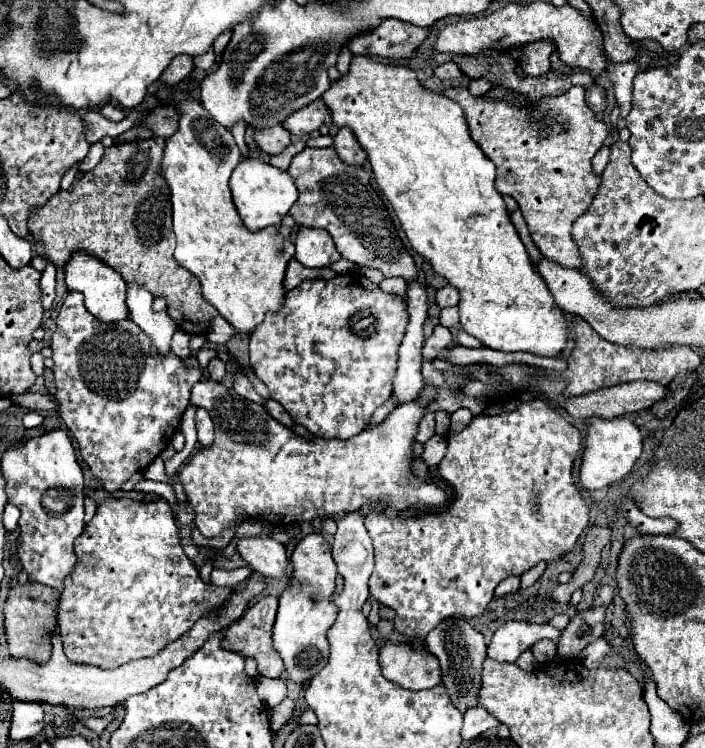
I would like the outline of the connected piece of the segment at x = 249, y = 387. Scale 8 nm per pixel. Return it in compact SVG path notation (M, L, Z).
M239 369L235 375L235 381L233 381L233 389L241 395L241 397L245 397L245 399L249 399L249 401L255 401L255 403L259 403L259 405L265 405L265 399L253 389L253 383L249 381L249 377Z

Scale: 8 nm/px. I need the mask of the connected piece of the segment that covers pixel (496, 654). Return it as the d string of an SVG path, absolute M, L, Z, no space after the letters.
M509 621L493 633L491 643L487 647L487 655L501 663L515 663L517 657L523 651L531 649L537 641L551 639L557 643L559 637L561 637L561 631L547 623L537 625L527 621Z

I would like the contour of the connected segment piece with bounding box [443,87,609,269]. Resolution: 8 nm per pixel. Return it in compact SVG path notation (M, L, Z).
M449 87L443 91L443 95L461 105L471 137L477 141L481 151L497 165L497 191L501 195L511 195L519 203L523 217L529 225L531 239L535 241L539 251L549 259L557 261L561 267L581 269L583 259L577 251L577 243L573 241L571 225L589 209L593 197L599 191L601 175L593 173L591 159L601 149L609 134L605 122L598 120L589 109L585 101L585 89L573 87L563 95L543 97L535 103L535 107L515 107L507 101L473 97L465 87Z

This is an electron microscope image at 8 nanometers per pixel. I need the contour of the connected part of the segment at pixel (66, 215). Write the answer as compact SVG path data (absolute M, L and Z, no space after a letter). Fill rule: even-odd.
M151 137L131 143L115 143L107 147L99 165L93 171L81 175L71 191L61 189L47 201L45 207L41 207L31 215L29 231L33 237L43 239L47 257L55 263L55 267L63 267L71 251L83 249L99 257L103 263L111 265L115 271L119 271L127 283L139 283L147 287L153 293L153 297L163 297L167 301L167 311L175 319L179 329L183 329L189 335L205 335L217 311L213 311L213 307L203 299L199 279L189 271L185 271L173 259L173 247L177 241L171 231L169 185L161 175L163 147L165 147L163 137Z

